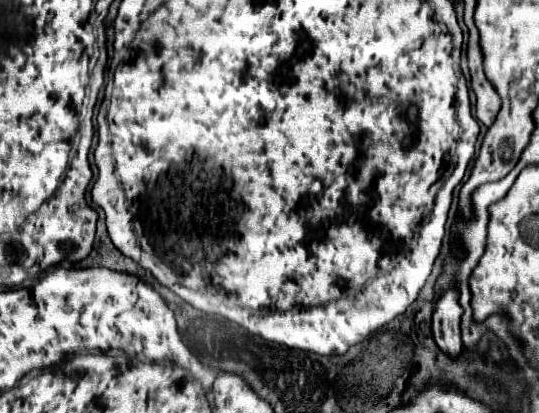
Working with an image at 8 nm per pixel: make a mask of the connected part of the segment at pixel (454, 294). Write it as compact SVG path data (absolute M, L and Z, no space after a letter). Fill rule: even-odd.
M454 289L444 291L432 315L432 333L436 345L452 359L456 359L462 353L460 315L462 315L462 307L458 303L458 291Z

